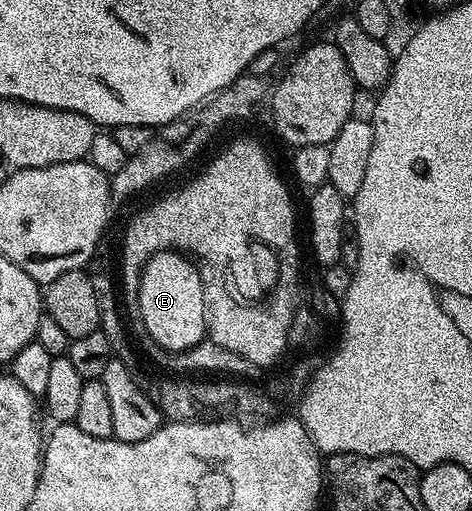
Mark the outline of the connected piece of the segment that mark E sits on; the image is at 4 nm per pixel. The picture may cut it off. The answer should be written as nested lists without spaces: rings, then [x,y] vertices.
[[[176,250],[156,252],[138,280],[136,314],[142,317],[141,329],[166,350],[177,352],[200,344],[208,334],[204,288],[201,269],[187,255]]]

